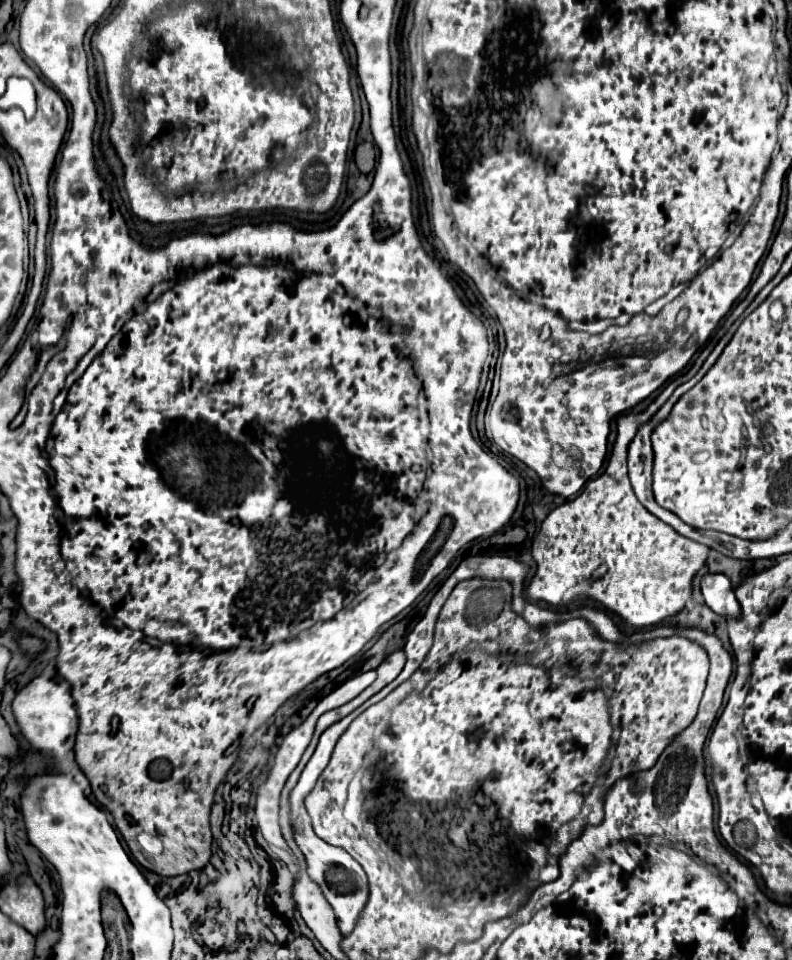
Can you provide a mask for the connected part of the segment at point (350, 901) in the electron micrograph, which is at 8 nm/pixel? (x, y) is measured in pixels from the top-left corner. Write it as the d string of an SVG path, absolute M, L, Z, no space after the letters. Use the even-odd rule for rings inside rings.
M356 709L352 711L348 717L340 719L338 723L334 723L332 727L328 727L322 737L320 737L320 743L312 755L312 759L308 761L308 765L304 767L300 779L298 779L298 785L292 789L290 793L290 823L292 823L292 833L294 833L294 841L296 845L300 847L300 851L304 853L306 857L306 865L308 865L308 877L322 889L326 901L330 903L330 907L334 909L334 915L336 915L336 923L338 923L338 929L342 935L346 933L352 933L354 929L354 921L358 919L358 913L362 913L362 905L366 903L366 897L368 897L368 881L366 881L366 873L364 869L344 851L344 849L338 849L334 845L328 845L326 841L322 841L314 829L312 829L312 823L310 823L310 817L306 813L306 809L302 807L302 801L306 797L306 793L310 793L310 789L314 787L314 781L320 777L324 765L330 761L330 755L332 755L332 749L336 745L336 741L340 739L340 735L348 729L348 725L354 721L354 717L358 717L362 713L362 709Z

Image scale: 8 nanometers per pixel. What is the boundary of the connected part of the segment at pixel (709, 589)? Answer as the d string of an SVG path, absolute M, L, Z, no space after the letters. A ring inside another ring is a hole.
M708 573L702 577L702 595L706 605L724 617L738 617L740 615L740 603L734 595L732 583L722 573Z

